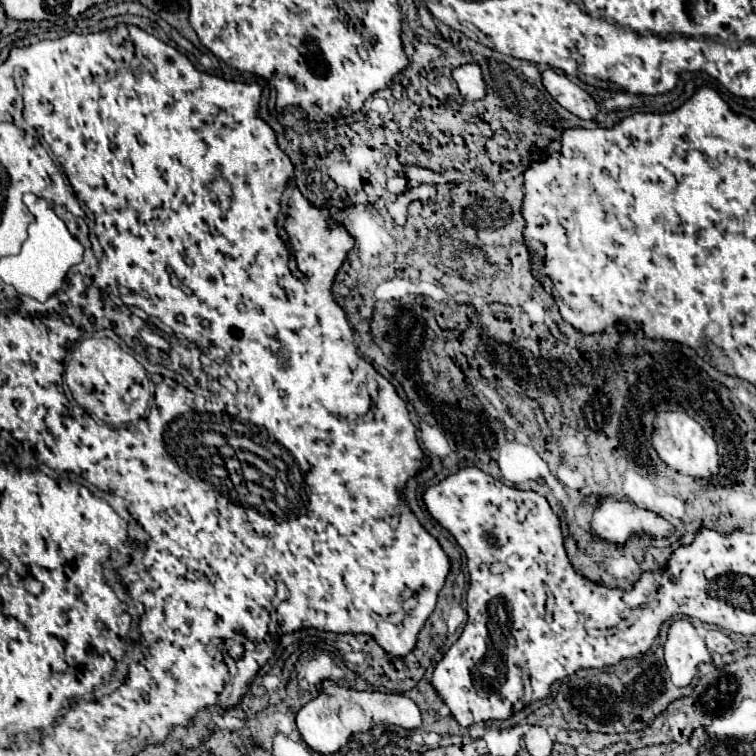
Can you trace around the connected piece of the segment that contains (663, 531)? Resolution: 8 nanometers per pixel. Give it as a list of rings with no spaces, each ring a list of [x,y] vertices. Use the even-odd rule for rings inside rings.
[[[606,497],[602,499],[602,505],[594,509],[590,529],[592,533],[608,541],[614,541],[616,545],[622,545],[634,531],[644,531],[654,537],[664,537],[670,533],[672,527],[662,517],[650,511],[642,511],[630,503]]]

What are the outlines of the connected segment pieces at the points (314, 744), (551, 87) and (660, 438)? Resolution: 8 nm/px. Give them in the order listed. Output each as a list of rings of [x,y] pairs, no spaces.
[[[324,681],[322,689],[316,699],[306,703],[298,715],[296,725],[302,735],[302,739],[318,753],[322,755],[334,755],[340,751],[340,747],[346,745],[346,741],[360,731],[370,731],[376,725],[382,727],[404,727],[404,729],[416,729],[420,727],[420,709],[418,705],[402,695],[402,693],[386,693],[386,691],[354,691],[340,687],[334,681]]]
[[[552,69],[542,71],[542,83],[546,91],[570,113],[578,115],[580,119],[594,119],[598,113],[596,101],[576,83],[572,83],[566,75],[556,73]]]
[[[668,411],[654,419],[652,445],[660,459],[680,473],[694,477],[710,477],[718,471],[718,451],[714,439],[694,419],[684,417],[682,411]]]

